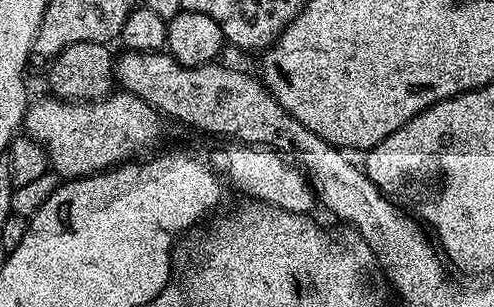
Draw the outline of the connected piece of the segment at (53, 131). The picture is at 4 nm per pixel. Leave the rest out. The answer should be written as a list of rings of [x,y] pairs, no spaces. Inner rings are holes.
[[[115,91],[97,101],[87,102],[62,101],[53,95],[46,96],[28,104],[23,129],[44,148],[52,172],[66,180],[103,172],[144,154],[141,152],[156,143],[165,124],[158,110],[126,91]]]

